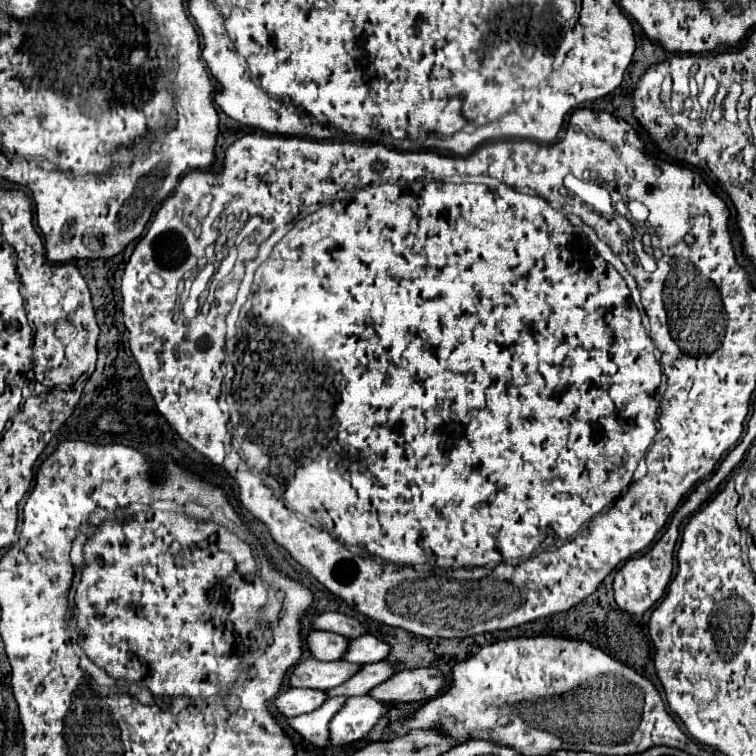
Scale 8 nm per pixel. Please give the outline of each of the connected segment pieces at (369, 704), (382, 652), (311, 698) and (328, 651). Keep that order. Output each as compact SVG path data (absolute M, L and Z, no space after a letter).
M370 695L348 699L330 723L330 743L346 745L370 733L370 729L388 713L390 703L382 703Z
M366 633L362 637L350 639L344 659L350 663L360 663L360 665L376 663L376 661L384 661L390 655L390 649L392 647L386 641Z
M290 689L276 697L276 707L286 717L298 717L318 709L326 701L326 691L320 689Z
M312 631L308 635L308 647L312 655L320 661L338 661L346 651L348 639L342 635L334 635L330 631Z

